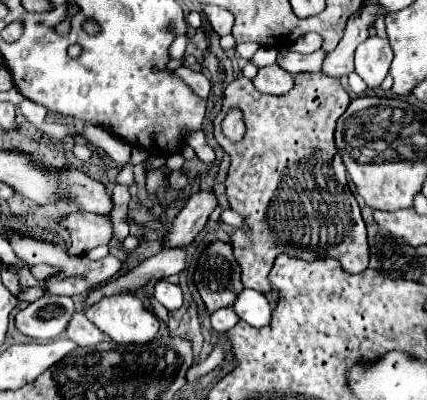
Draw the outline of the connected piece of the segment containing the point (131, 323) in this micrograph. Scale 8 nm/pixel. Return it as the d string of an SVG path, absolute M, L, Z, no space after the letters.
M132 293L104 297L102 301L98 301L86 311L86 317L118 345L148 345L156 337L158 327L160 327L160 321L152 313L148 313L142 301Z

